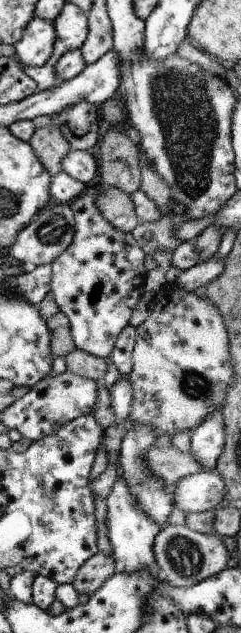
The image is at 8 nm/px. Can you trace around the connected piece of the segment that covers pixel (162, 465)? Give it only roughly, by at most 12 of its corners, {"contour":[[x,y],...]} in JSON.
{"contour":[[152,445],[146,466],[171,497],[180,478],[204,471],[190,450]]}

